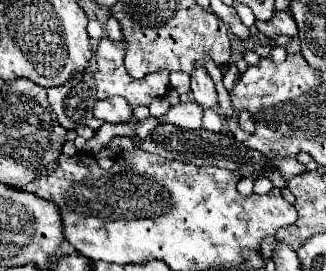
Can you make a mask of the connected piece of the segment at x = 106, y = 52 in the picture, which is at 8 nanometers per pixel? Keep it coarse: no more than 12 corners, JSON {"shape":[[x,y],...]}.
{"shape":[[97,45],[97,99],[123,97],[131,109],[169,89],[169,71],[133,79],[123,65],[127,45]]}

